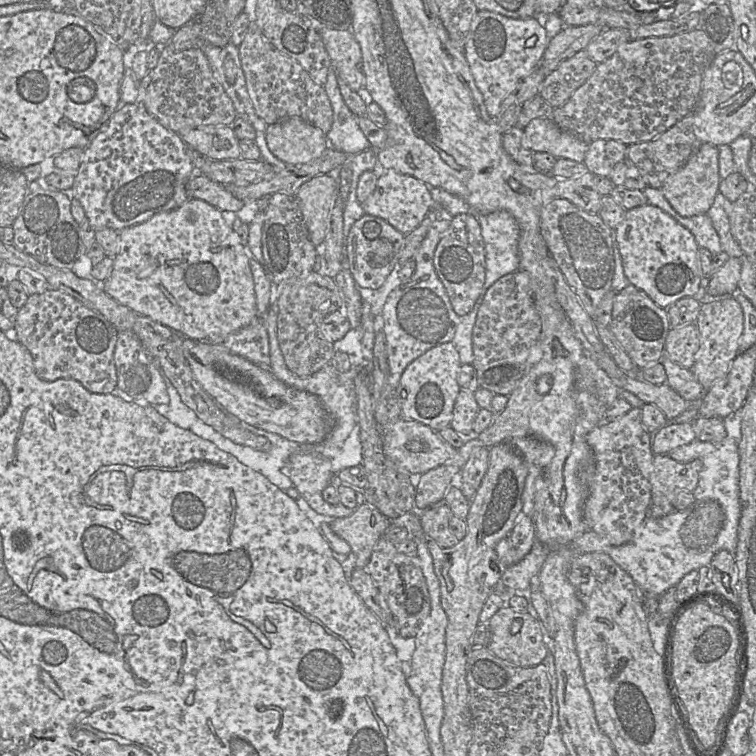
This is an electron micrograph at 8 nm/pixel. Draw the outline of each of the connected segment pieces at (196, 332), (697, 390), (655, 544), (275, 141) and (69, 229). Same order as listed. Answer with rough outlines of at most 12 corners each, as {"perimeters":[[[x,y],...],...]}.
{"perimeters":[[[232,211],[119,231],[105,293],[222,344],[258,316]],[[665,355],[660,362],[666,383],[688,402],[699,402],[706,390],[691,369]],[[738,441],[667,453],[702,461],[693,503],[648,518],[620,546],[587,530],[641,592],[662,595],[720,550],[741,514]],[[300,117],[267,125],[269,150],[287,165],[331,147]],[[28,184],[12,244],[72,269],[86,254],[63,191]]]}

